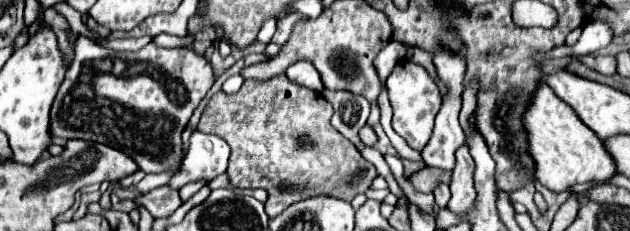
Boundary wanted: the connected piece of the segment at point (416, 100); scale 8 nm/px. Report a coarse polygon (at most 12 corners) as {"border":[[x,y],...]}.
{"border":[[422,65],[388,75],[394,131],[422,151],[442,95]]}

